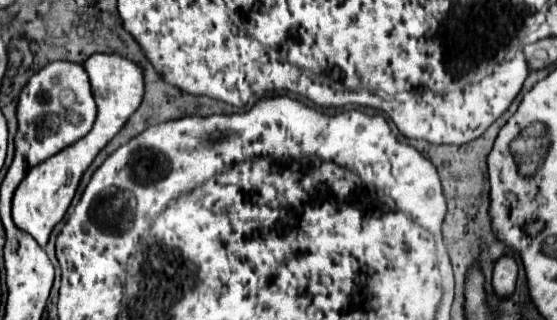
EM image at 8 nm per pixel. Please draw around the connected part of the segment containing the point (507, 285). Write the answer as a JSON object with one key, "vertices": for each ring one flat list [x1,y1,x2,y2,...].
{"vertices":[[514,258,498,260,498,264,494,266,494,272,492,272,492,288,498,298,512,296,514,284,516,284,516,274,518,274,518,266,516,266]]}

